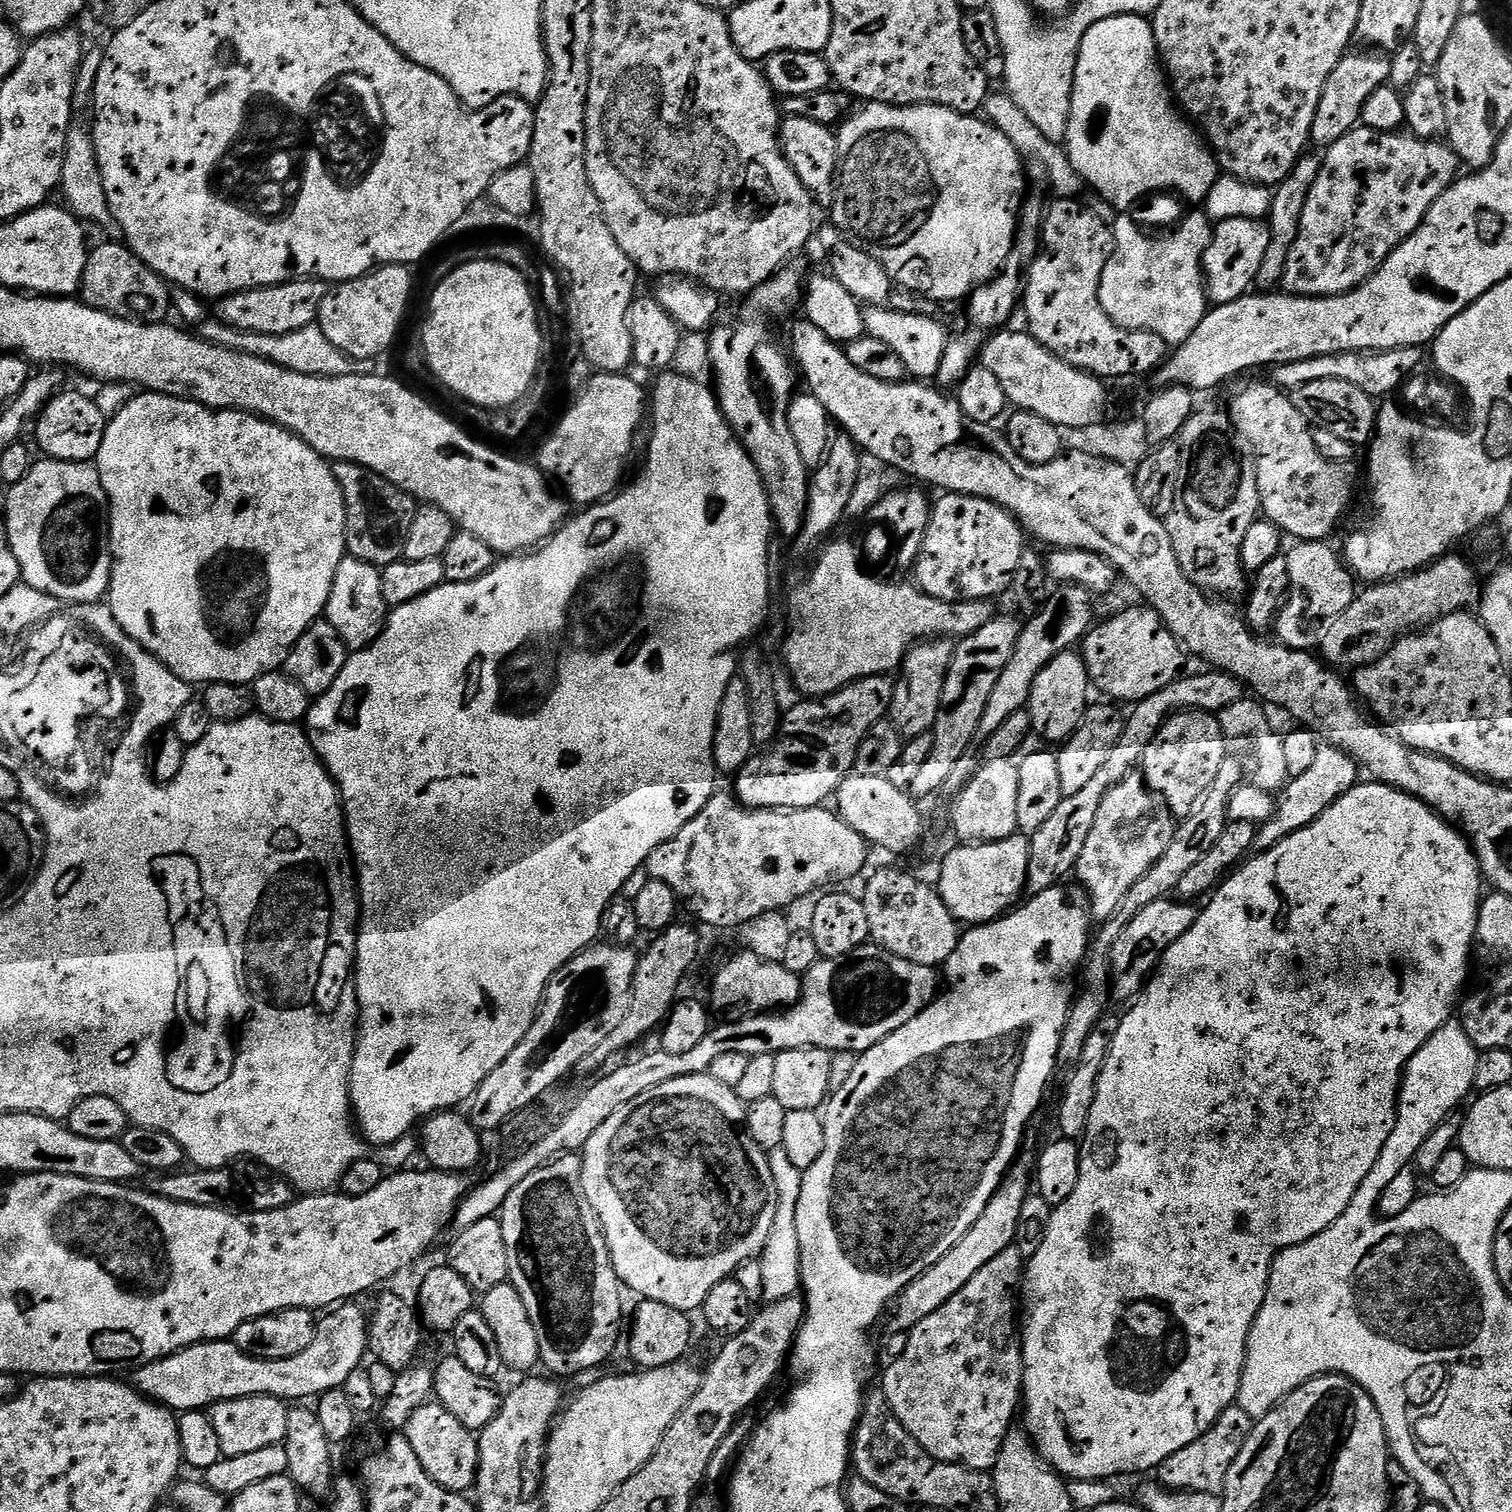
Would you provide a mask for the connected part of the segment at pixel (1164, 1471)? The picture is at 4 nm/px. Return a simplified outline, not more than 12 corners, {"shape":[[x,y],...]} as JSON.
{"shape":[[1226,1409],[1160,1463],[1160,1483],[1223,1493],[1254,1417]]}

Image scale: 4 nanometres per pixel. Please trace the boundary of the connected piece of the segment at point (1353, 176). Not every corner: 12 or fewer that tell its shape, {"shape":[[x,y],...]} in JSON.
{"shape":[[1439,139],[1323,153],[1283,291],[1357,288],[1454,183]]}

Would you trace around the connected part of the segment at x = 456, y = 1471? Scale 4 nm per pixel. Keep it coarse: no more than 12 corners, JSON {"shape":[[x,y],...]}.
{"shape":[[438,1402],[402,1434],[438,1486],[475,1489],[477,1433]]}

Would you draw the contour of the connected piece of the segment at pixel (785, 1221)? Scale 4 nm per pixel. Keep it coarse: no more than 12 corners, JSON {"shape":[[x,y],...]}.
{"shape":[[768,1153],[778,1214],[758,1258],[765,1301],[801,1291],[798,1198],[804,1173]]}

